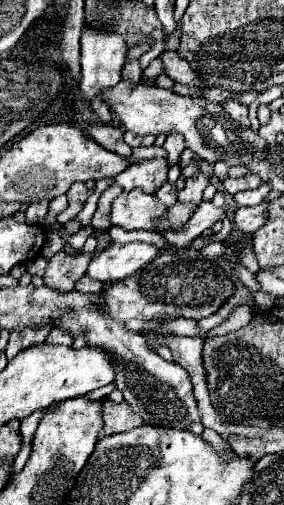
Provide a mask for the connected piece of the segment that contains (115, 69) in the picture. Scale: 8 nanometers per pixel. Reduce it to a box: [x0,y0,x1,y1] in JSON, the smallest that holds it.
[80,28,126,102]

